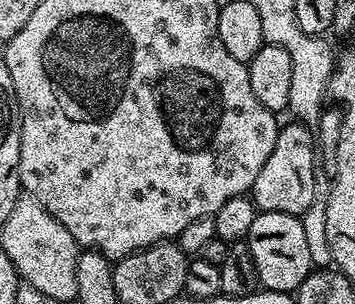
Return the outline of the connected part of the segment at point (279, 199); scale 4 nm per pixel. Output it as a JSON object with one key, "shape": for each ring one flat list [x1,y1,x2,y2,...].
{"shape":[[291,121,288,127,287,124,280,126,277,145,273,153,269,153,269,161,261,165,261,173,257,173,257,181,253,181,249,192,249,198,259,211,289,213,302,217,313,203,317,164,315,151,311,148,311,131,308,124,298,121]]}

